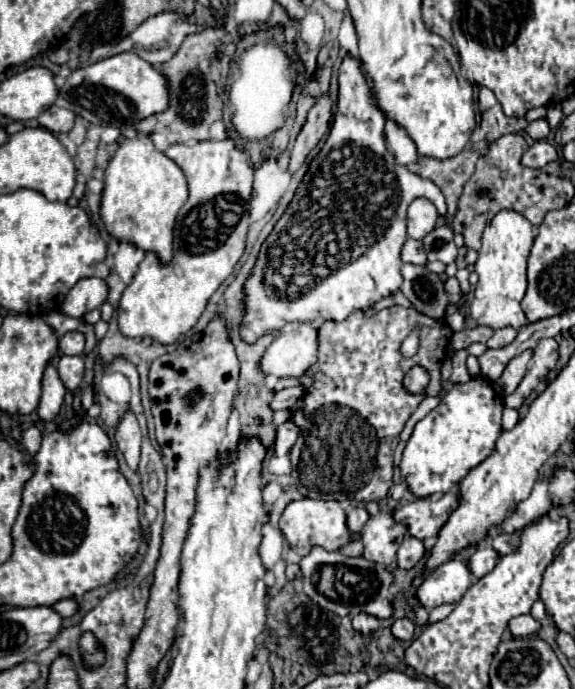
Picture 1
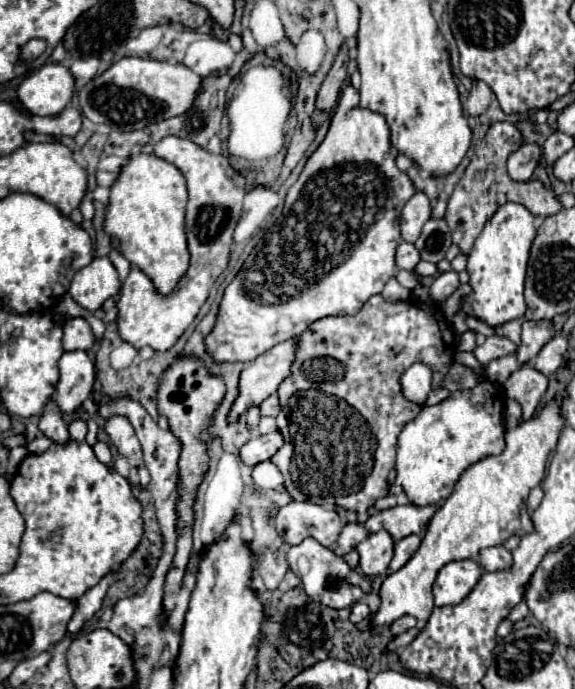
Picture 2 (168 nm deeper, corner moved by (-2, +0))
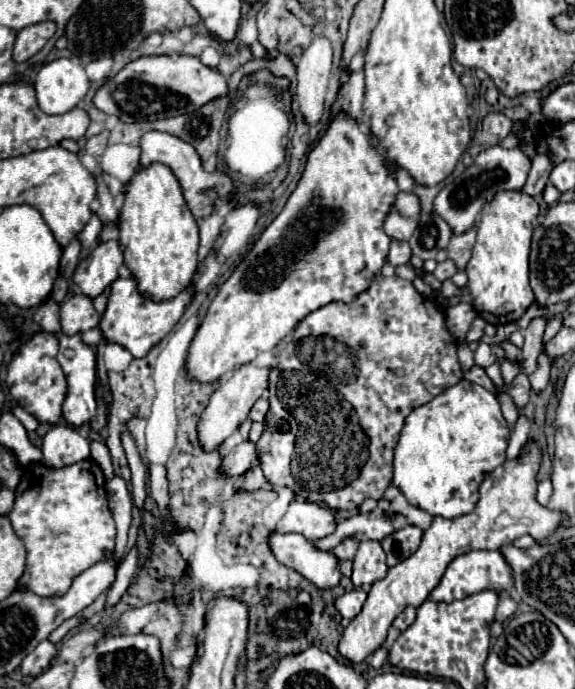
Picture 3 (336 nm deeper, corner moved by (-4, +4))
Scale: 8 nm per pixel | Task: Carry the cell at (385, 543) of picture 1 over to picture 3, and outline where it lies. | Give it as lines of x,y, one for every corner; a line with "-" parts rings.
362,541
358,547
358,553
354,557
354,573
352,583
354,585
372,585
374,581
382,579
388,571
384,549
378,541

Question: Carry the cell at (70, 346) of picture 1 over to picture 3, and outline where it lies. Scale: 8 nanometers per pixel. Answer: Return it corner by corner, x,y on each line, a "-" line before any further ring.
86,295
66,297
60,303
60,329
64,335
78,335
98,327
100,315
96,313
92,299

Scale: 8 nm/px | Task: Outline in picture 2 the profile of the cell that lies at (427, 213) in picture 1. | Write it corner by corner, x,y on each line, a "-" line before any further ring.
418,191
406,205
404,205
404,219
400,215
400,235
406,243
414,243
424,227
424,223
430,219
430,201
422,191

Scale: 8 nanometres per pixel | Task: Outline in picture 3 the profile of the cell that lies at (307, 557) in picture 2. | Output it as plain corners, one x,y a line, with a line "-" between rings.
272,533
270,547
282,565
298,571
318,589
334,589
340,585
342,573
338,571
340,561
336,555
318,549
312,541
304,539
304,535

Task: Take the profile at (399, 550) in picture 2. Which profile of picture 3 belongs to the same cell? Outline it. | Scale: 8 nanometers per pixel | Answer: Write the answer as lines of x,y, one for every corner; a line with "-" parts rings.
414,525
398,529
392,535
384,537
382,547
384,547
386,555
388,555
388,567
394,567
396,563
410,557
418,549
420,539
422,539
422,529
418,529

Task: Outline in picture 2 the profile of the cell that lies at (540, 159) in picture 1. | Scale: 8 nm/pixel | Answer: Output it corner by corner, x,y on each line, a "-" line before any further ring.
524,143
518,151
508,155
506,171
512,181
528,181
538,165
540,147
536,143

